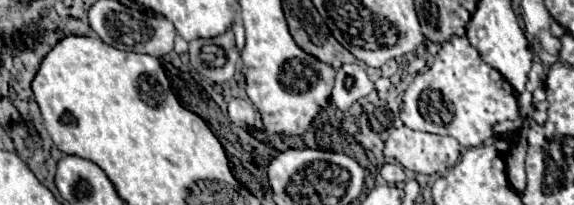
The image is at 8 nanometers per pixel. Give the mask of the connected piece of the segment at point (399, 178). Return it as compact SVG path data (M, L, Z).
M384 164L380 170L380 176L388 182L388 184L402 184L406 180L404 176L404 168L400 164Z

